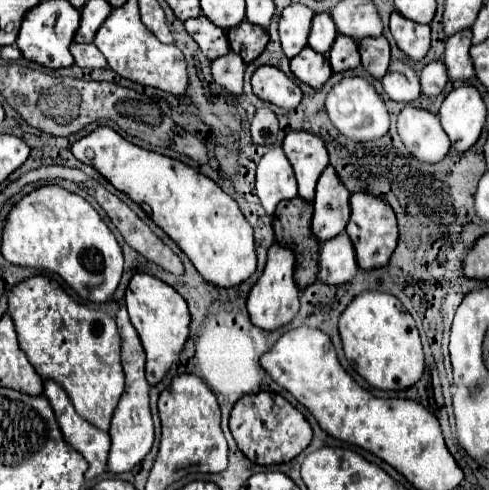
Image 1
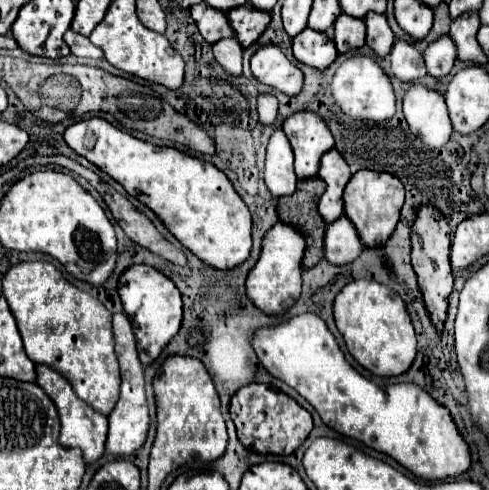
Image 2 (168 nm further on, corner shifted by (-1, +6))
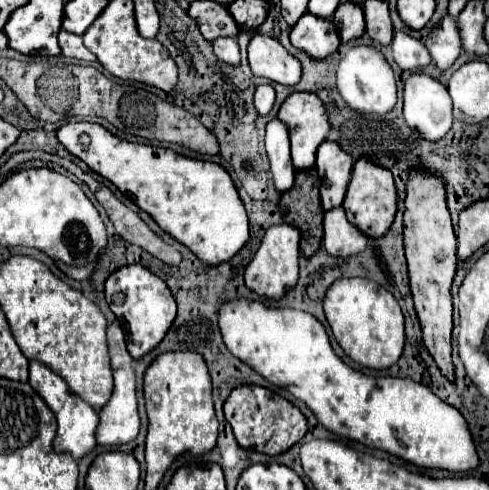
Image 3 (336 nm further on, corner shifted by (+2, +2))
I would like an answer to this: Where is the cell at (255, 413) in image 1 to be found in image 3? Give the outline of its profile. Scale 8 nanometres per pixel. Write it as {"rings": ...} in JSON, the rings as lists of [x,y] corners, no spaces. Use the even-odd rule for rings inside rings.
{"rings":[[[241,385],[233,389],[223,405],[223,411],[225,411],[225,419],[233,427],[237,443],[243,449],[253,449],[265,455],[285,453],[307,433],[305,415],[281,395],[259,385]]]}

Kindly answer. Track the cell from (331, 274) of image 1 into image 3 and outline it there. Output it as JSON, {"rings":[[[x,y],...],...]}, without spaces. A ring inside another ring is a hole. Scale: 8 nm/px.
{"rings":[[[343,207],[327,211],[323,225],[325,225],[323,245],[329,255],[345,259],[365,249],[367,237],[347,221]]]}

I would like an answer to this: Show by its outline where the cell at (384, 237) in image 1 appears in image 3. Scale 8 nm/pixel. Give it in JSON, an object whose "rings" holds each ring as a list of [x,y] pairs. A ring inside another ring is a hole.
{"rings":[[[357,161],[353,165],[353,175],[347,187],[347,195],[343,201],[343,209],[347,213],[349,223],[353,223],[361,233],[365,233],[367,237],[383,237],[397,213],[397,189],[395,189],[395,181],[391,171],[377,167],[369,161]]]}

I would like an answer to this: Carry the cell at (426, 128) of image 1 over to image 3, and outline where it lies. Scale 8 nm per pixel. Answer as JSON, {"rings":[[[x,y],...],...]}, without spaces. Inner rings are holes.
{"rings":[[[423,73],[411,75],[405,81],[403,117],[407,125],[423,133],[427,141],[443,139],[453,123],[447,87]]]}

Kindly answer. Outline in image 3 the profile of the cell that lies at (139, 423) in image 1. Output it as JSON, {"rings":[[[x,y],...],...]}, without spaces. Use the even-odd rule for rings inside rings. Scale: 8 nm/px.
{"rings":[[[111,323],[107,327],[107,341],[109,341],[109,355],[111,355],[111,367],[113,367],[113,379],[115,379],[115,389],[113,389],[113,397],[109,399],[109,403],[99,411],[99,445],[125,445],[135,441],[139,429],[141,429],[141,421],[139,421],[139,413],[137,413],[137,397],[135,397],[135,371],[133,371],[133,357],[129,355],[127,347],[125,347],[125,333],[121,329],[119,323]]]}

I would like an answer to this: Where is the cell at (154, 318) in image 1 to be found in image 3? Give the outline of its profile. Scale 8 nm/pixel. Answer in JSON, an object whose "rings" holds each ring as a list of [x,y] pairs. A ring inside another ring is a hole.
{"rings":[[[127,265],[111,273],[105,281],[105,299],[125,329],[127,349],[133,359],[141,359],[163,341],[177,313],[177,303],[165,281],[143,265]]]}

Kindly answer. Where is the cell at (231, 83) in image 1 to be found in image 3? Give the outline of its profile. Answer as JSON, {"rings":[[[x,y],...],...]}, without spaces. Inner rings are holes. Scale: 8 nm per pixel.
{"rings":[[[219,37],[213,41],[213,51],[217,55],[219,61],[237,67],[239,65],[239,45],[237,39],[229,39],[229,37]]]}

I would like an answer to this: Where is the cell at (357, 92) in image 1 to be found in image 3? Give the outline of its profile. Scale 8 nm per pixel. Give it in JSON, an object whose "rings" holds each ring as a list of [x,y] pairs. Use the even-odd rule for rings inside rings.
{"rings":[[[353,47],[339,63],[337,67],[337,89],[343,97],[343,101],[359,113],[375,113],[385,115],[389,113],[397,103],[397,89],[395,89],[395,77],[385,61],[385,57],[375,47]]]}

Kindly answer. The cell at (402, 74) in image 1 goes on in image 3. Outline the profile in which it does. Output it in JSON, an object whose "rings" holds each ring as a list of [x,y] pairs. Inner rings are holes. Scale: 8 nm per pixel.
{"rings":[[[397,31],[391,41],[391,47],[393,47],[393,59],[401,69],[415,73],[431,63],[431,57],[429,57],[425,45],[417,39],[409,37],[407,33]]]}

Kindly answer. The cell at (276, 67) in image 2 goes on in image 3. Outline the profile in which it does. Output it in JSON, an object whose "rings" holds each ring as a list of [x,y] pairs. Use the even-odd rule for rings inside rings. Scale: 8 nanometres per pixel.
{"rings":[[[255,35],[249,43],[249,65],[253,75],[293,87],[301,79],[301,63],[285,47],[267,35]]]}

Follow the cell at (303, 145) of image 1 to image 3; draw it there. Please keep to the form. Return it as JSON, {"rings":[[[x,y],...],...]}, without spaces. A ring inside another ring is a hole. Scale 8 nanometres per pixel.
{"rings":[[[295,93],[285,99],[277,115],[289,129],[295,171],[315,165],[317,147],[327,141],[329,121],[323,103],[313,93]]]}

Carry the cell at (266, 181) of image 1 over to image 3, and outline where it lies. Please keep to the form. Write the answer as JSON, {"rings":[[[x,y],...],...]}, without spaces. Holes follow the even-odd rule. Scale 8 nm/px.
{"rings":[[[277,117],[267,123],[265,147],[267,147],[267,157],[269,157],[269,163],[271,163],[271,173],[273,173],[275,189],[279,193],[285,193],[293,185],[295,169],[291,165],[287,127]]]}

